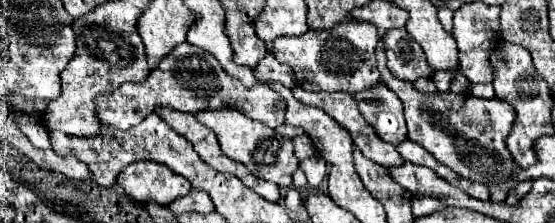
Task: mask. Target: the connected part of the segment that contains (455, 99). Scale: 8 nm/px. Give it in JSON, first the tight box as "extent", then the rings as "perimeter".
{"extent":[376,36,516,184],"perimeter":[[[380,36],[376,46],[376,60],[382,82],[398,94],[404,104],[404,118],[408,138],[424,146],[436,160],[446,164],[458,176],[480,184],[502,184],[512,178],[514,160],[510,158],[506,138],[514,126],[516,110],[500,98],[476,98],[450,92],[424,94],[414,88],[414,82],[396,78],[386,66],[386,46]]]}

